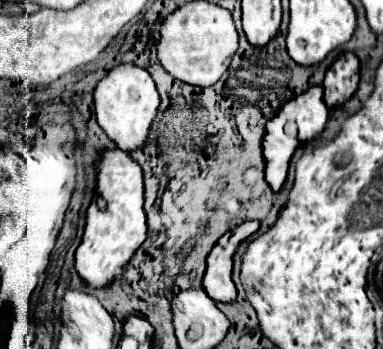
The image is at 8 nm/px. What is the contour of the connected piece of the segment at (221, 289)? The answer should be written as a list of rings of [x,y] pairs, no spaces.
[[[245,221],[233,229],[229,229],[217,245],[207,255],[207,271],[203,277],[203,289],[213,297],[215,301],[235,301],[237,289],[231,281],[231,267],[233,267],[233,253],[239,247],[241,241],[245,241],[249,235],[253,235],[259,229],[259,221]]]

